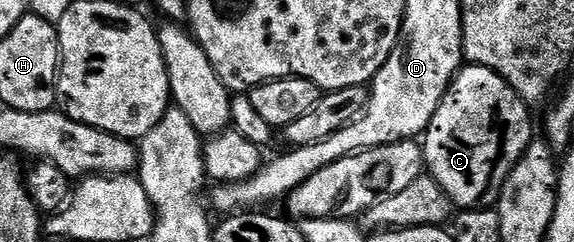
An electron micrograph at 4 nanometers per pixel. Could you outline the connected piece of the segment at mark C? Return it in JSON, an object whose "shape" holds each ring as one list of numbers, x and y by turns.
{"shape":[[471,64,459,71,424,133,425,171,448,194,451,205,462,210,497,205,498,195,512,166,516,166,531,142,530,112,531,109,510,89,508,82,504,82,504,78,496,75,491,68]]}

